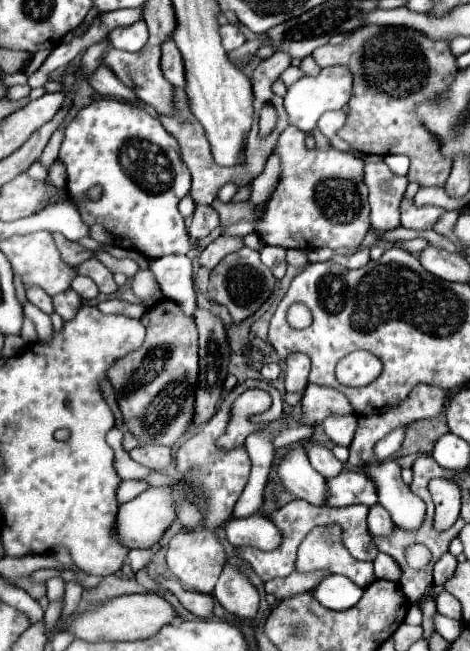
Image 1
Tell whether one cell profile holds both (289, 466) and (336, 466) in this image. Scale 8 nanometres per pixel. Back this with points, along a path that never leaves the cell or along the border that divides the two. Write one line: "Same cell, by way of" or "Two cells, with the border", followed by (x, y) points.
Two cells, with the border (306, 450), (312, 467), (327, 480)

